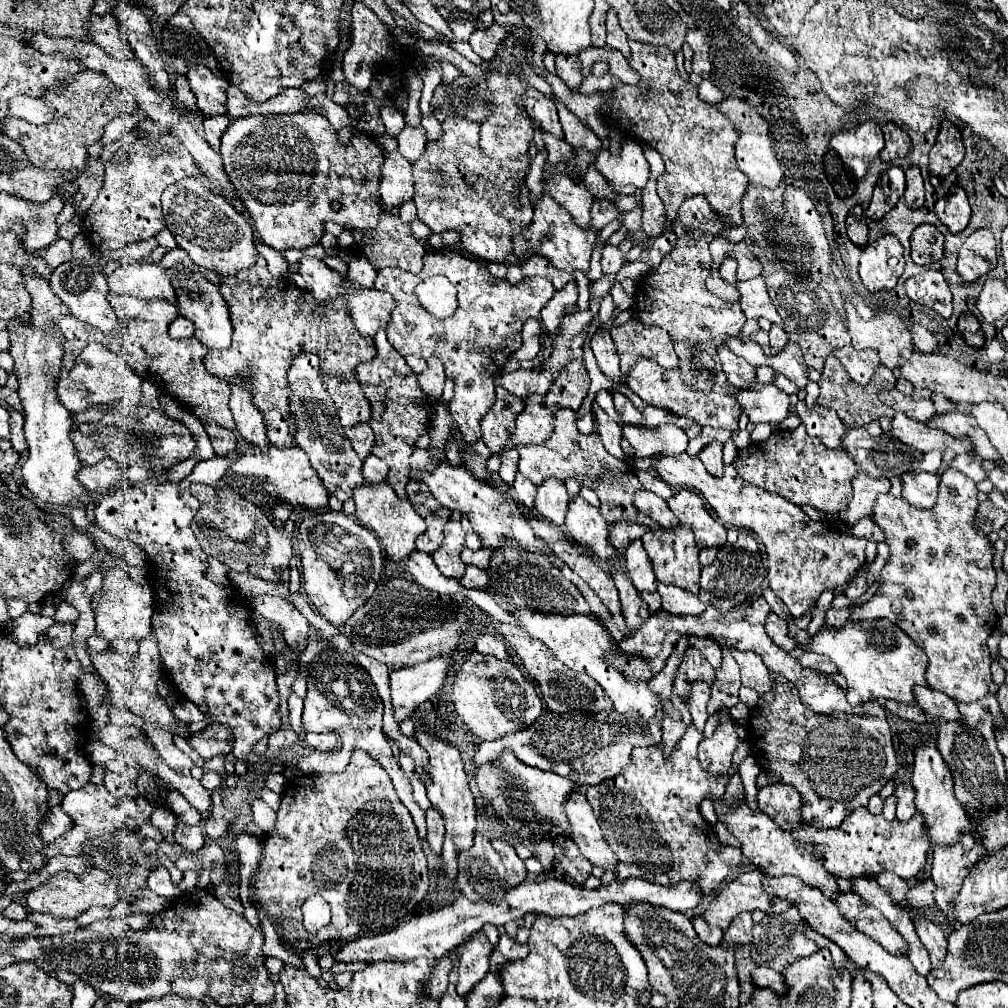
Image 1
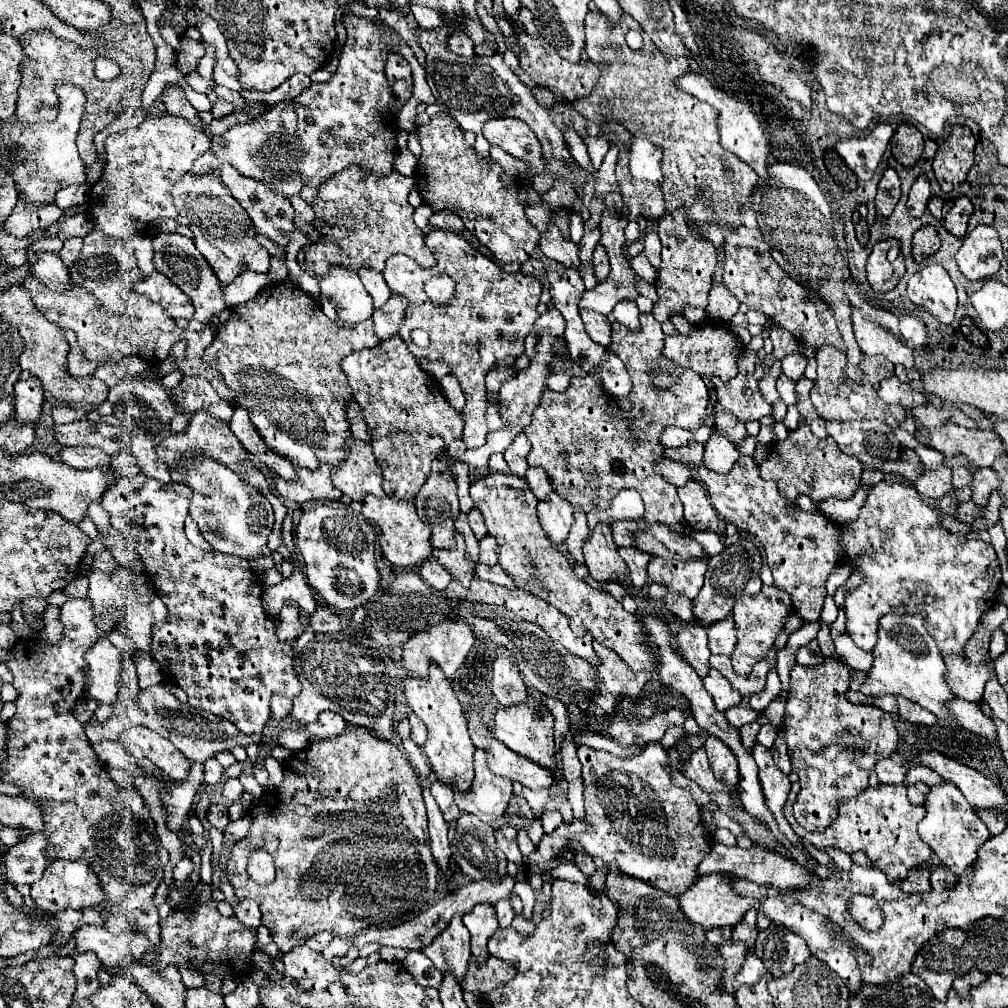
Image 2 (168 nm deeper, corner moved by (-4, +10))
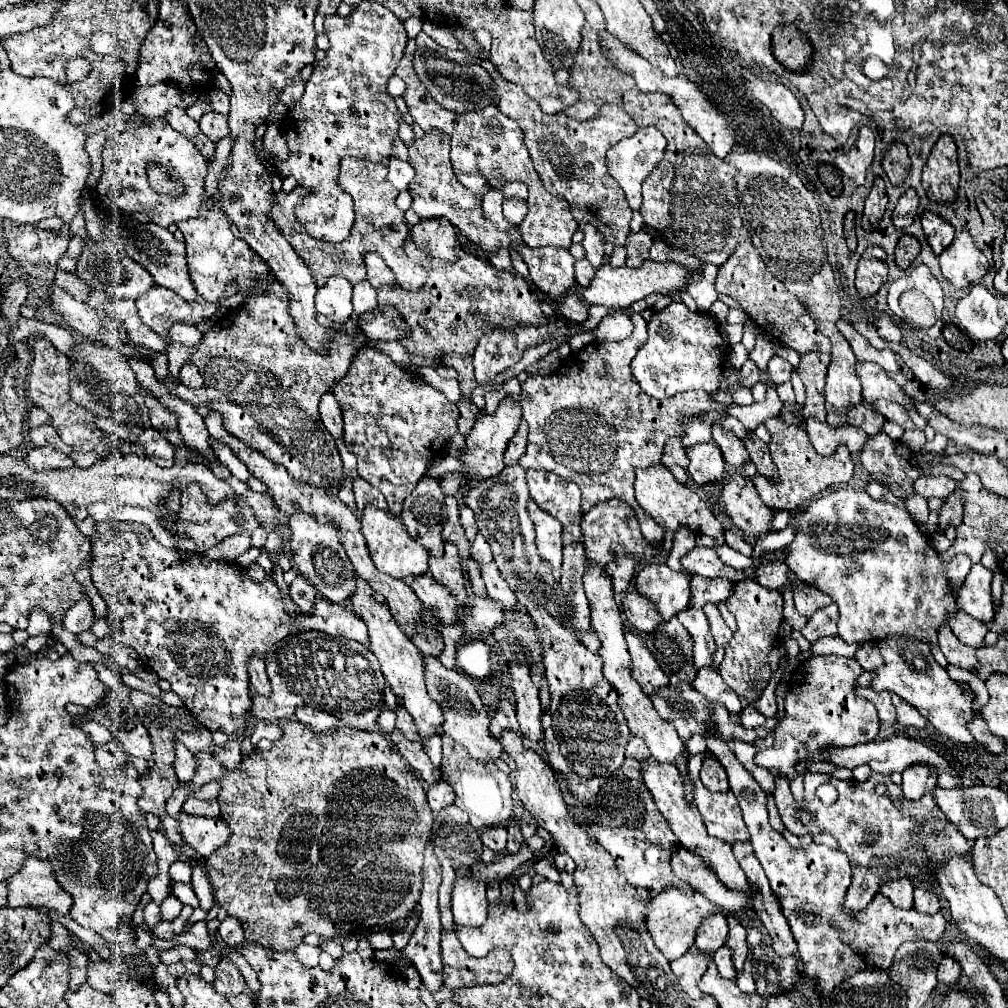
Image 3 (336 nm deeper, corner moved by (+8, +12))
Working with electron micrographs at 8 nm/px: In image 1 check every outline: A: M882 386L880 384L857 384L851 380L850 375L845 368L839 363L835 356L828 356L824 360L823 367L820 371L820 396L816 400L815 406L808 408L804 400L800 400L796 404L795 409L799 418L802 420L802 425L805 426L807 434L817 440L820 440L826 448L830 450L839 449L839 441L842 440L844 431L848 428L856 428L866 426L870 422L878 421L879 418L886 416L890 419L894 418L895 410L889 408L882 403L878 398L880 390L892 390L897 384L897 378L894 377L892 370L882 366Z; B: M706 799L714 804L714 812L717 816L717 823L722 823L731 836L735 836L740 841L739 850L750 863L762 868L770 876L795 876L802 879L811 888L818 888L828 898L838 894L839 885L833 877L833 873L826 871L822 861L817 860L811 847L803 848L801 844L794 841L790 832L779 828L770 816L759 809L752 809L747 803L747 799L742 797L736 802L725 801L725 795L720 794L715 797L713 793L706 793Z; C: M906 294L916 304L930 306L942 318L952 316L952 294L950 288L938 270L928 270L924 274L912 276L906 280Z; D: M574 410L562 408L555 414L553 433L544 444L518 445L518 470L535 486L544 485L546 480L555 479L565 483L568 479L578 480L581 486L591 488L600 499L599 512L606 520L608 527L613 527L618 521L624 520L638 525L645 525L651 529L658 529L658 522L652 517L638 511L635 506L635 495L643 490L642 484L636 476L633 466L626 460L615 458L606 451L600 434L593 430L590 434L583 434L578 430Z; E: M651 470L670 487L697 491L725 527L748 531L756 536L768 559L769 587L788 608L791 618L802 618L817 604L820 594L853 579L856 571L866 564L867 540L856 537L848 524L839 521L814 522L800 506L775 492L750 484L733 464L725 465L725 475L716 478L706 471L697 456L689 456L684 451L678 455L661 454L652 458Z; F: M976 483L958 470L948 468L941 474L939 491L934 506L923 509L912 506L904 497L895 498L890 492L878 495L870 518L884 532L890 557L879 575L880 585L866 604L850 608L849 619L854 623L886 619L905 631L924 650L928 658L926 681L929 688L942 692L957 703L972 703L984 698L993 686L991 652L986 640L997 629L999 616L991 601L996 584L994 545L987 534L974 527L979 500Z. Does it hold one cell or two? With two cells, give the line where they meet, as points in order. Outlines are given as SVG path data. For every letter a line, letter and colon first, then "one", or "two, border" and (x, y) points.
A: two, border (816, 404), (829, 407), (846, 429)
B: one
C: one
D: one
E: one
F: one

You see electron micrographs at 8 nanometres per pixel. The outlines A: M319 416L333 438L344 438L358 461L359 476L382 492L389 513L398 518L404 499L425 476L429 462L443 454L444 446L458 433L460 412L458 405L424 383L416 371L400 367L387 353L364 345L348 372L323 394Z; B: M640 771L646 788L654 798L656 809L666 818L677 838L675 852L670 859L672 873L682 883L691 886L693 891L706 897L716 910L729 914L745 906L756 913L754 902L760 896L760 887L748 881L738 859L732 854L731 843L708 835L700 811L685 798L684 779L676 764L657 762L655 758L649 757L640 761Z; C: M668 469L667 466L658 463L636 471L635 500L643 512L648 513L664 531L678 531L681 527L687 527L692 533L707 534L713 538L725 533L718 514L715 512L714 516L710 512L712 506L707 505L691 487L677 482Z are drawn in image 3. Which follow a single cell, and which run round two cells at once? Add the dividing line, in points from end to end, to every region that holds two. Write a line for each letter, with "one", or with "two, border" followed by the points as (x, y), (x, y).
A: two, border (331, 391), (340, 408), (343, 437)
B: two, border (678, 840), (687, 851), (696, 854), (726, 888), (740, 892), (745, 898), (747, 906)
C: one

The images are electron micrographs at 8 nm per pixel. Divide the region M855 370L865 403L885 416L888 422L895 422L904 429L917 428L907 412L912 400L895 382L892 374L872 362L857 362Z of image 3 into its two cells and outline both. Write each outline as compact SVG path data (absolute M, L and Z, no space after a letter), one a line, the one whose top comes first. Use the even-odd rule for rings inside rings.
M857 362L855 370L865 403L886 399L889 402L895 402L901 406L908 407L912 402L911 398L903 392L902 387L895 382L892 374L886 373L878 364Z
M886 399L875 400L875 402L869 403L869 406L872 407L874 411L882 414L882 416L885 416L888 422L895 422L904 429L917 428L910 419L910 415L908 415L908 407L901 406L895 402L889 402L889 400Z

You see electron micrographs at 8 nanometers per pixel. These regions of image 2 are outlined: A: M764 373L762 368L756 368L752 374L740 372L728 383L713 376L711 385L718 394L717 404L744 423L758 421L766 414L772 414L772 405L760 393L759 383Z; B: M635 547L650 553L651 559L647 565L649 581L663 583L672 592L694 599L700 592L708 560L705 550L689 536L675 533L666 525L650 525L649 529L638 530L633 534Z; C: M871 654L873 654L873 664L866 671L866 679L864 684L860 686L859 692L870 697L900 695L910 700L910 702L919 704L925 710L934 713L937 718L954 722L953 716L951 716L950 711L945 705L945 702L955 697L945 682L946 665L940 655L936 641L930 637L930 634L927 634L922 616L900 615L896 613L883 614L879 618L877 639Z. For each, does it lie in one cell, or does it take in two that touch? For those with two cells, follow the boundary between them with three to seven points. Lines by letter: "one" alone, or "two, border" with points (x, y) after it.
A: one
B: two, border (651, 555), (662, 555), (675, 560), (706, 557)
C: one

